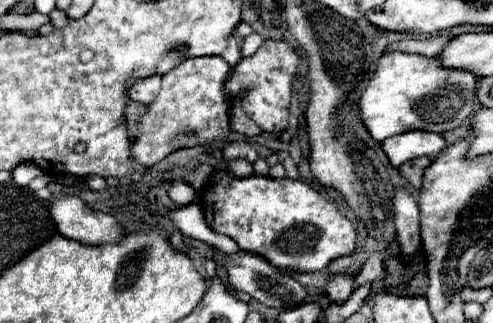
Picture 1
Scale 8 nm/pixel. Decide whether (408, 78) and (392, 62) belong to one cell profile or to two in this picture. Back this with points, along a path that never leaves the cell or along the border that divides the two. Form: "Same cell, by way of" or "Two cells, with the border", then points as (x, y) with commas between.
Same cell, by way of (404, 66)

